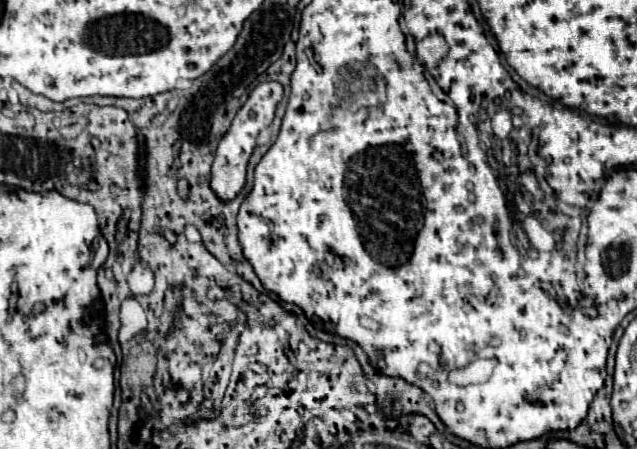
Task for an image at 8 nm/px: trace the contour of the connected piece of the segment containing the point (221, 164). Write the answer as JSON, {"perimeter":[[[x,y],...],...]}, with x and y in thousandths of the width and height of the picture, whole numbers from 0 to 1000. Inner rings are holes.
{"perimeter":[[[414,180],[408,189],[399,194],[399,203],[392,207],[389,225],[380,234],[380,243],[370,252],[361,292],[349,305],[349,314],[342,318],[342,332],[336,341],[336,363],[333,363],[333,394],[330,394],[330,416],[333,425],[342,434],[342,443],[349,448],[361,448],[367,443],[383,408],[386,408],[386,372],[389,372],[389,354],[402,332],[402,305],[411,287],[424,283],[427,265],[430,265],[430,247],[436,225],[443,220],[443,189],[436,180]]]}

